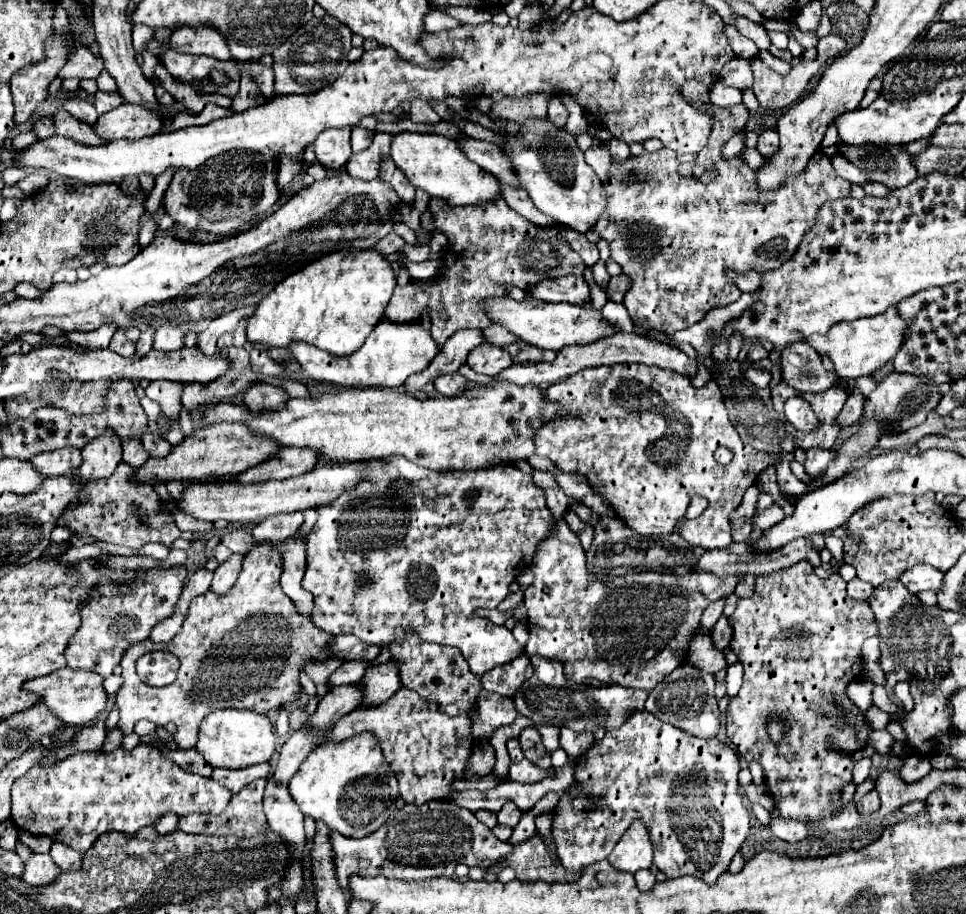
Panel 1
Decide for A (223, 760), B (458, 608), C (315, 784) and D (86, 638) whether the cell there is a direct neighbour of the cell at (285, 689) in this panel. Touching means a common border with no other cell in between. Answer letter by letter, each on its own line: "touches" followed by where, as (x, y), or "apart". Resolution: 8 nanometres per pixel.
A: touches (221, 708)
B: touches (319, 628)
C: apart
D: touches (129, 646)

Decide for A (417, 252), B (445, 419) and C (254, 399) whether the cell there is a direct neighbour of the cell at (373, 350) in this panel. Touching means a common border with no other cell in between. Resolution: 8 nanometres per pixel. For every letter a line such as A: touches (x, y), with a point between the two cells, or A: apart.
A: apart
B: touches (371, 388)
C: apart

